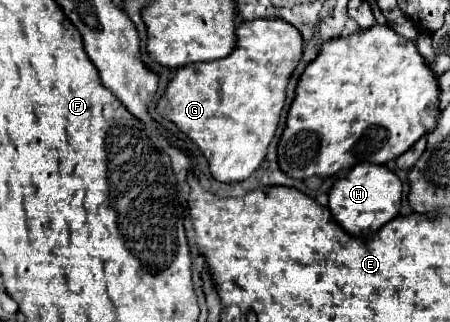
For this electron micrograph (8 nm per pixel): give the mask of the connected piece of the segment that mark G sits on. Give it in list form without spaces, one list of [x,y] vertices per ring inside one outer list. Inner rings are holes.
[[[282,19],[242,21],[236,35],[236,49],[228,57],[176,69],[156,107],[200,147],[214,179],[224,183],[248,179],[264,161],[286,103],[288,81],[304,55],[300,31]]]

